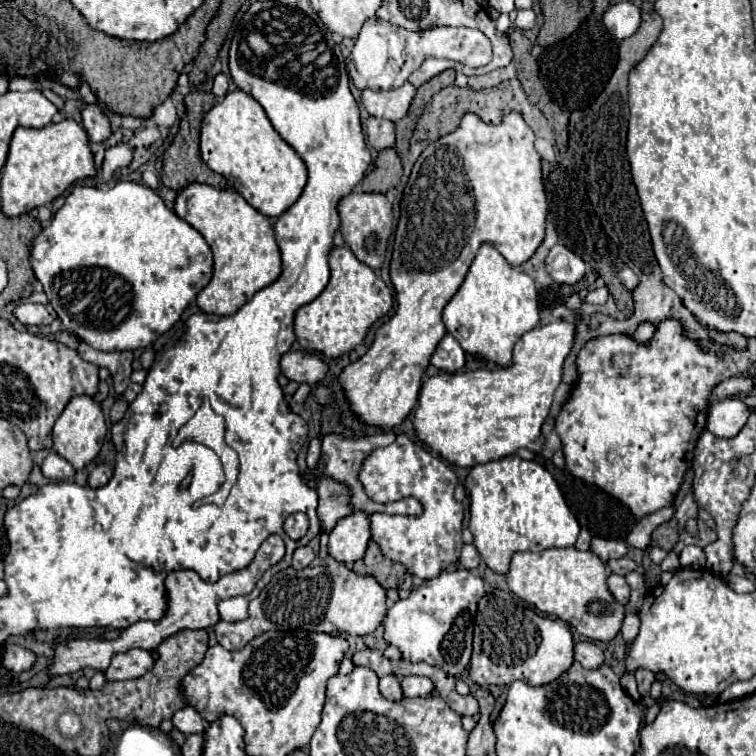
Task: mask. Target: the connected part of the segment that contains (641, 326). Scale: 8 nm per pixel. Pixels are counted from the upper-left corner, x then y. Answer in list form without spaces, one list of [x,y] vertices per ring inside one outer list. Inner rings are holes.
[[[642,321],[642,323],[638,323],[638,327],[636,327],[636,331],[634,331],[632,337],[634,337],[638,343],[648,343],[648,341],[652,339],[654,331],[656,331],[656,327],[654,327],[650,321]]]

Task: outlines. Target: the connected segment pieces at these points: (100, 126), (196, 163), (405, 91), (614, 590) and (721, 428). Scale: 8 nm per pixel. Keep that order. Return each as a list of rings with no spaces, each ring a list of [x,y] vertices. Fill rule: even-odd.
[[[86,105],[82,109],[82,125],[90,137],[90,143],[102,143],[110,137],[110,121],[108,117],[96,107],[96,105]]]
[[[192,91],[184,97],[184,107],[186,107],[186,113],[180,119],[178,133],[172,139],[172,145],[162,155],[164,185],[174,189],[174,191],[182,191],[186,185],[198,181],[198,183],[206,183],[206,185],[212,185],[212,187],[220,189],[226,183],[224,177],[218,175],[218,173],[212,173],[212,169],[208,169],[208,165],[204,165],[204,161],[200,159],[200,123],[202,123],[204,113],[212,107],[212,95],[204,93],[204,91]]]
[[[404,83],[402,87],[390,89],[390,91],[362,91],[362,105],[366,111],[374,117],[388,119],[388,121],[400,121],[412,103],[412,97],[416,93],[416,87],[412,83]]]
[[[612,573],[608,577],[608,589],[616,597],[618,603],[622,603],[622,605],[628,603],[628,599],[630,599],[630,587],[628,587],[628,583],[626,583],[626,579],[622,575]]]
[[[722,399],[708,411],[708,431],[718,437],[736,437],[746,425],[750,409],[740,399]]]

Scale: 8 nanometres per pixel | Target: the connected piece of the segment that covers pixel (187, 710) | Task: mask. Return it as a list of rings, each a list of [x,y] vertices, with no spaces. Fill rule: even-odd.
[[[184,707],[184,709],[176,711],[172,717],[172,723],[174,723],[174,729],[182,731],[184,735],[204,731],[204,719],[200,717],[200,713],[194,707]]]

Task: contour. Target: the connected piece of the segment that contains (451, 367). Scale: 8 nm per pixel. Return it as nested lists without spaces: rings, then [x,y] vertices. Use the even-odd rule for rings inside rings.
[[[446,333],[442,337],[442,341],[438,343],[436,351],[432,353],[432,359],[430,363],[442,371],[448,371],[448,373],[456,373],[464,367],[464,349],[460,347],[460,343],[450,335]]]

